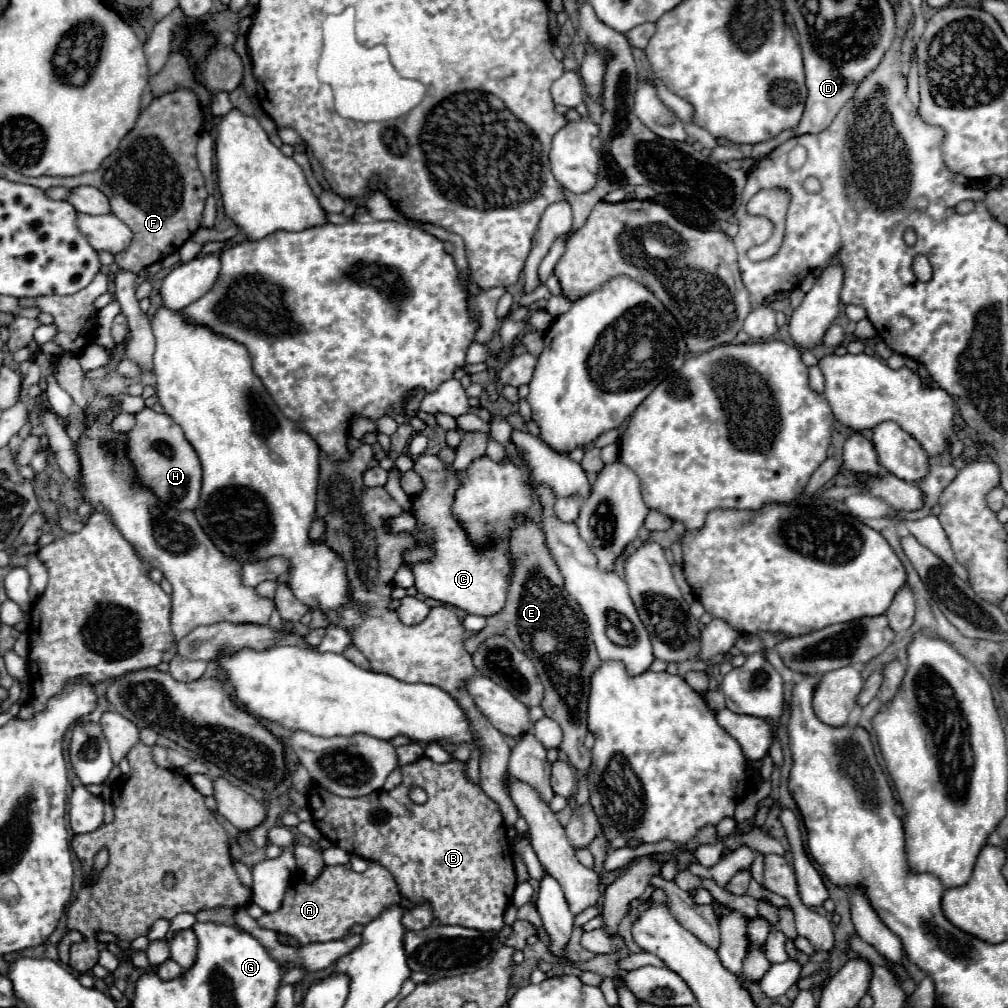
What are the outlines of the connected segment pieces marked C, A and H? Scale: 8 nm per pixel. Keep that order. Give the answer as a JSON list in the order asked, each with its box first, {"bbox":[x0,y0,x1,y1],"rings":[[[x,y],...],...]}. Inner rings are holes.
[{"bbox":[410,453,510,615],"rings":[[[422,453],[414,459],[414,471],[420,475],[424,483],[424,491],[412,497],[411,512],[416,517],[416,533],[422,543],[434,541],[432,561],[418,561],[410,569],[414,573],[414,587],[418,593],[432,597],[440,603],[454,605],[474,615],[494,615],[504,607],[508,581],[510,581],[510,553],[506,545],[494,545],[488,551],[476,551],[468,541],[464,529],[450,515],[450,505],[454,501],[454,491],[458,487],[456,471],[446,469],[446,463],[436,455]]]},{"bbox":[258,861,402,945],"rings":[[[372,861],[364,873],[356,873],[350,867],[332,865],[324,867],[312,883],[306,883],[304,879],[294,881],[284,893],[282,907],[276,913],[264,913],[258,919],[258,925],[296,937],[302,945],[324,943],[342,939],[354,925],[368,925],[384,909],[388,909],[388,905],[402,905],[402,897],[386,867]]]},{"bbox":[128,407,202,511],"rings":[[[148,407],[136,413],[136,427],[128,433],[128,451],[142,485],[150,487],[158,499],[178,511],[196,509],[202,483],[200,461],[182,429],[168,415],[154,413]]]}]

